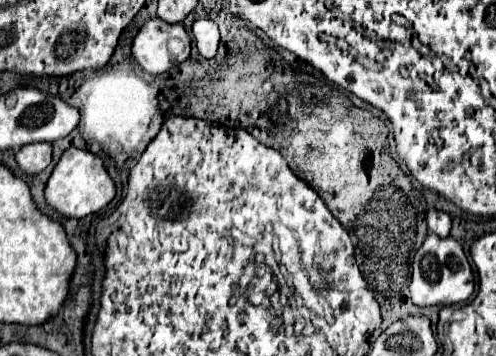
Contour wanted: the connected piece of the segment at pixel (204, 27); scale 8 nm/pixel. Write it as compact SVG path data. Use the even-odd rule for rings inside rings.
M196 19L192 25L192 33L196 39L196 47L200 51L202 57L210 59L216 55L218 43L220 43L220 33L218 33L218 25L210 19Z

